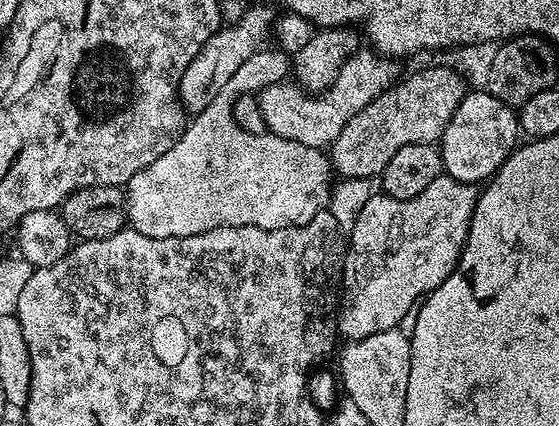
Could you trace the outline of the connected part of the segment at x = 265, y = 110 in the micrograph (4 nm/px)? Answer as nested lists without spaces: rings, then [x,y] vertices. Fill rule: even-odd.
[[[371,48],[363,49],[356,49],[345,60],[331,86],[322,92],[308,92],[291,80],[276,80],[272,86],[258,91],[261,116],[265,116],[268,131],[297,144],[330,147],[337,140],[337,136],[341,136],[341,128],[345,128],[345,124],[349,124],[349,120],[357,116],[357,112],[365,108],[365,104],[384,94],[396,81],[396,63],[390,57]]]

